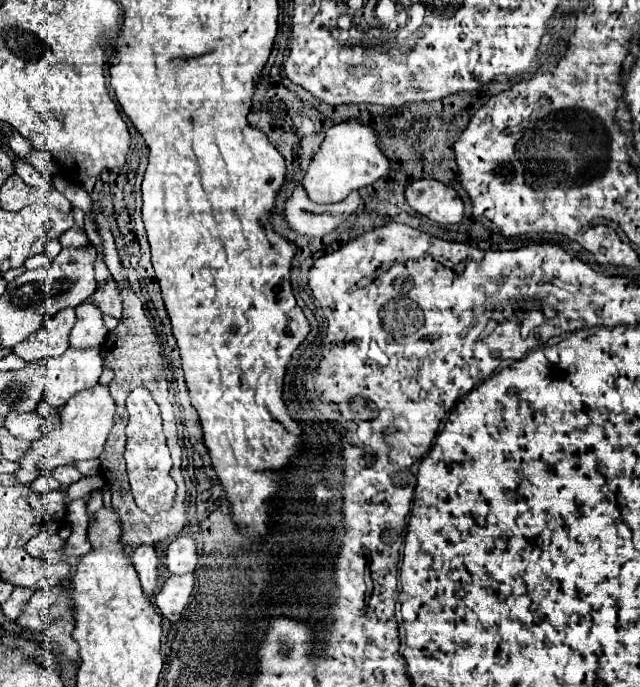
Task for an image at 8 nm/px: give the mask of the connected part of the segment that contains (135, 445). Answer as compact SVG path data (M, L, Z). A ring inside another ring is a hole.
M136 387L128 399L126 399L126 409L128 409L128 425L126 425L126 467L128 467L128 479L132 487L132 495L136 499L136 505L140 511L148 515L156 515L162 511L170 511L176 501L176 483L170 477L172 469L172 459L170 451L166 447L166 437L162 433L162 419L160 419L160 409L152 397L152 393L146 387Z

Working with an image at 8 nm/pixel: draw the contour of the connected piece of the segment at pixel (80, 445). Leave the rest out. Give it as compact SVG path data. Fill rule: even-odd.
M98 383L92 389L84 389L84 393L76 393L76 397L70 397L64 409L60 409L60 429L42 435L38 441L32 443L30 451L22 459L18 459L20 469L14 473L16 479L22 483L32 483L40 475L38 471L52 471L60 465L70 465L78 459L98 459L106 437L114 425L114 413L116 403L112 401L108 385Z

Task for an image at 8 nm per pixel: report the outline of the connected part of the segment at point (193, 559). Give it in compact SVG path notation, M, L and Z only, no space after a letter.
M178 535L166 551L166 567L174 575L192 573L198 565L198 549L196 541L190 535Z

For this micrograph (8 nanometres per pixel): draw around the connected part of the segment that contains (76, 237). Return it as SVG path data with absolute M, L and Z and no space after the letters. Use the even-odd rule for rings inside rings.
M78 227L68 229L68 231L60 237L62 247L82 247L82 245L86 245L86 241L88 241L86 233L84 233L82 229L78 229Z

